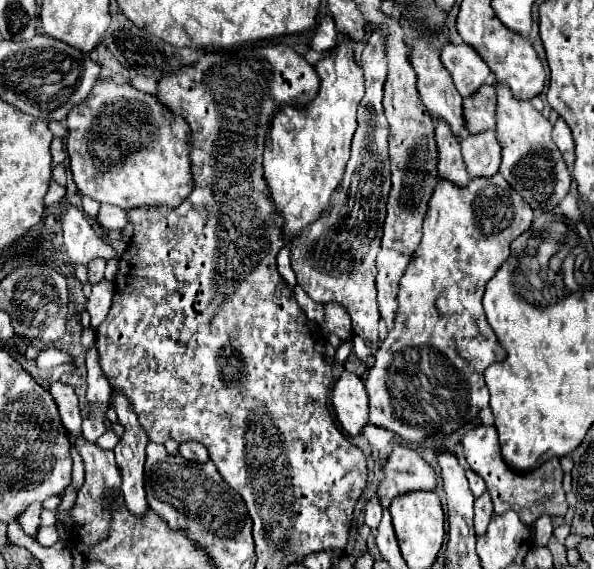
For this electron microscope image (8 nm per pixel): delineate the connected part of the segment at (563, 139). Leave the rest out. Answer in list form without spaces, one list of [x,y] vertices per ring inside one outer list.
[[[557,118],[555,126],[553,126],[553,142],[561,150],[565,162],[567,162],[567,168],[571,170],[573,162],[575,162],[575,144],[573,144],[573,134],[563,118]]]

